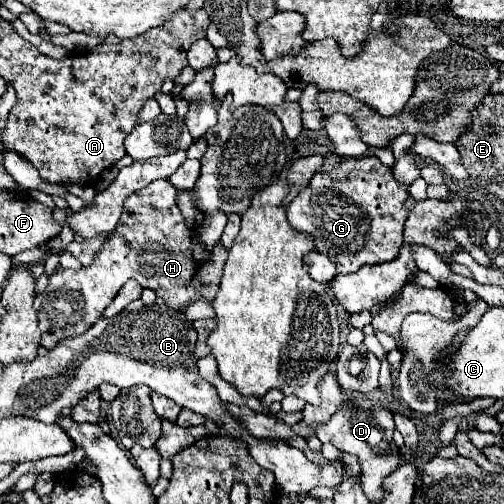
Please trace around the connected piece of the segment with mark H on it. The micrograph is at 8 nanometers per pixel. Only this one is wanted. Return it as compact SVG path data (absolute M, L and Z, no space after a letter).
M155 180L141 192L131 194L125 200L117 224L121 226L121 234L113 232L109 236L91 266L81 268L79 272L57 270L49 278L47 290L35 298L43 348L51 350L57 342L89 330L127 280L137 280L143 288L161 292L167 306L177 312L183 312L199 298L213 302L227 252L219 242L209 248L199 240L197 232L185 222L185 216L177 206L179 192L181 190L171 182Z

